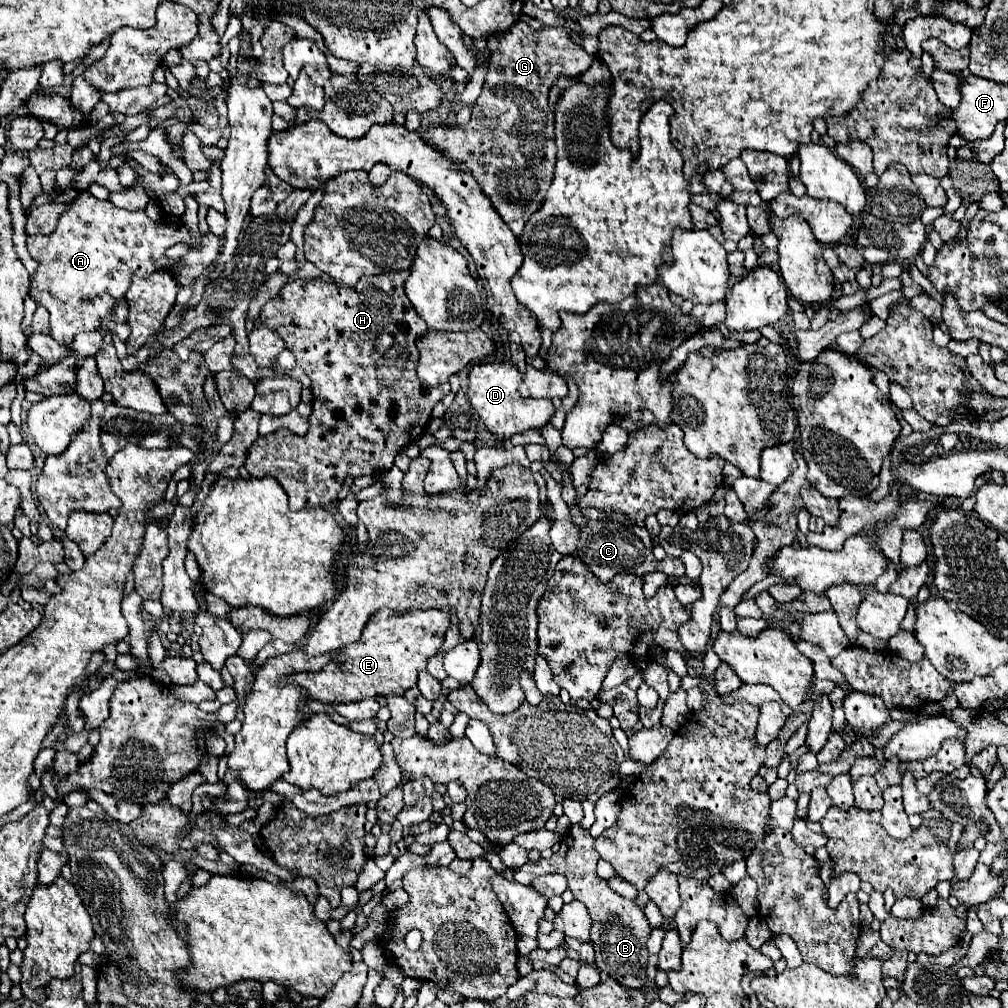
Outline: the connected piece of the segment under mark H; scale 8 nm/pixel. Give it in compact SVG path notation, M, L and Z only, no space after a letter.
M395 271L395 273L389 273L389 275L377 275L373 279L361 279L361 283L357 283L357 287L333 287L329 281L303 281L303 279L297 279L297 281L291 281L287 283L283 289L281 289L281 299L275 297L271 301L267 301L261 309L261 323L271 327L273 331L277 331L277 335L285 341L287 349L291 349L295 353L295 359L297 359L297 365L303 367L303 371L307 373L307 377L311 379L311 393L313 393L313 413L311 413L311 427L307 431L307 435L299 437L299 435L293 435L291 431L287 429L277 429L275 433L269 433L265 437L259 437L251 449L249 449L249 459L245 461L247 463L247 471L249 475L253 477L267 477L267 475L273 475L281 485L283 489L287 491L289 495L289 509L291 511L299 511L303 507L317 507L317 505L329 505L331 501L335 501L337 493L341 491L341 485L343 485L343 479L347 475L353 475L353 477L359 477L359 475L379 475L379 473L385 473L391 469L393 465L393 459L395 455L407 447L409 443L415 443L427 429L427 423L431 419L431 411L435 407L437 401L441 401L447 393L449 393L449 387L425 387L419 377L417 377L417 361L419 361L419 351L415 347L415 339L417 337L423 337L429 329L425 327L425 321L417 315L417 311L413 311L413 305L409 303L409 299L405 299L405 279L409 277L409 271Z

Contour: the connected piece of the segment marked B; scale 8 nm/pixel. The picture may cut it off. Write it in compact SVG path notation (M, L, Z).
M571 825L569 833L559 843L559 851L551 859L539 859L537 867L553 867L551 871L557 871L567 877L567 887L573 891L577 901L583 901L589 909L589 915L593 919L593 935L591 943L595 945L595 963L603 973L609 973L617 983L621 983L627 989L641 989L647 981L645 967L647 967L647 939L651 935L651 927L645 919L645 913L637 907L635 899L625 899L609 889L607 881L599 879L595 875L595 863L599 859L593 837L589 831L581 829L579 825Z

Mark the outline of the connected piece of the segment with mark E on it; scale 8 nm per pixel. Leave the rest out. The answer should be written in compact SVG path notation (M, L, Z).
M379 609L365 625L357 643L333 651L331 663L321 671L293 673L289 681L299 685L307 699L321 703L351 703L375 695L403 695L409 687L415 687L417 673L427 667L427 659L439 653L449 625L449 615L439 609L409 613Z

